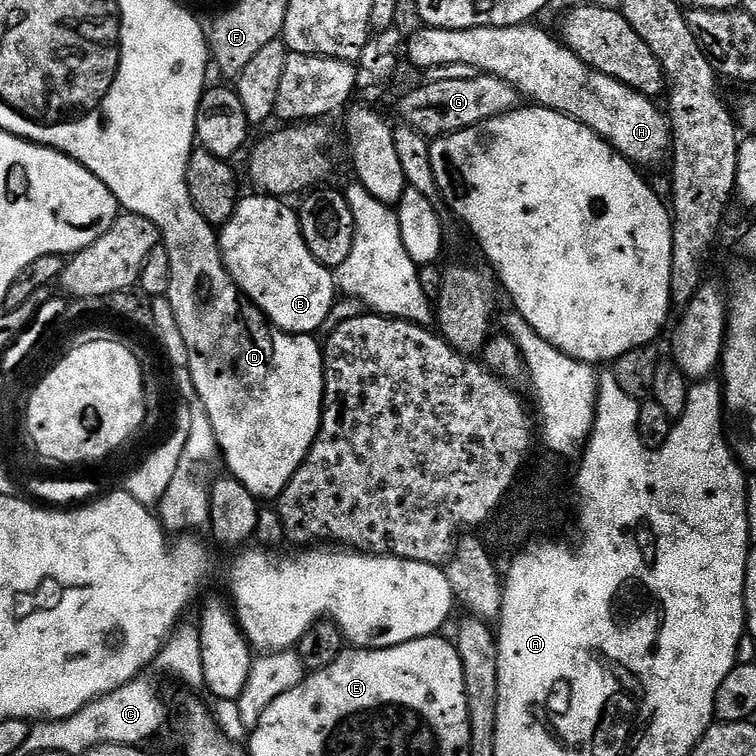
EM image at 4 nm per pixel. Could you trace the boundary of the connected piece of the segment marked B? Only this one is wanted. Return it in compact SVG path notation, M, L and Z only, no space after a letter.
M245 195L237 203L232 217L219 229L220 256L224 260L224 269L240 287L241 293L268 317L269 324L284 331L281 333L297 336L319 333L338 297L333 269L322 266L318 258L310 254L310 246L306 246L302 238L300 217L293 205L291 208L288 202L275 196L255 195Z

